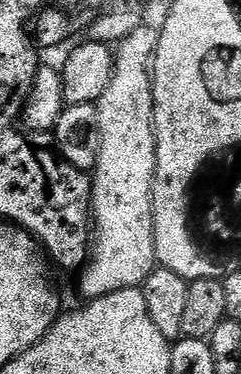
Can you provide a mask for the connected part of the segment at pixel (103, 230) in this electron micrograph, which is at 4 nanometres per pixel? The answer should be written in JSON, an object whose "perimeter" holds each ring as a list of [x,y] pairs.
{"perimeter":[[[143,23],[136,31],[132,31],[123,41],[117,42],[116,56],[114,59],[114,78],[108,83],[104,95],[97,101],[98,118],[100,119],[100,131],[102,142],[100,143],[100,159],[92,170],[92,184],[94,187],[94,203],[92,206],[92,256],[85,266],[82,277],[82,293],[86,299],[103,297],[109,293],[115,293],[121,289],[136,289],[145,285],[148,275],[152,275],[156,268],[158,256],[156,255],[156,239],[154,238],[154,176],[156,175],[156,139],[154,138],[154,53],[158,49],[157,28],[149,29],[149,24]]]}

